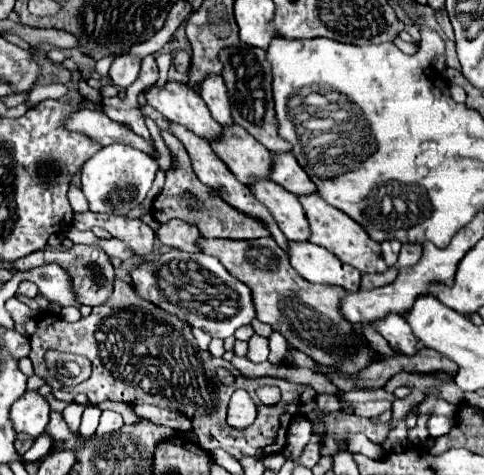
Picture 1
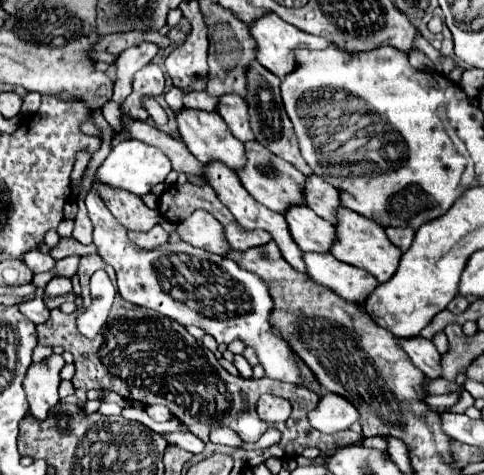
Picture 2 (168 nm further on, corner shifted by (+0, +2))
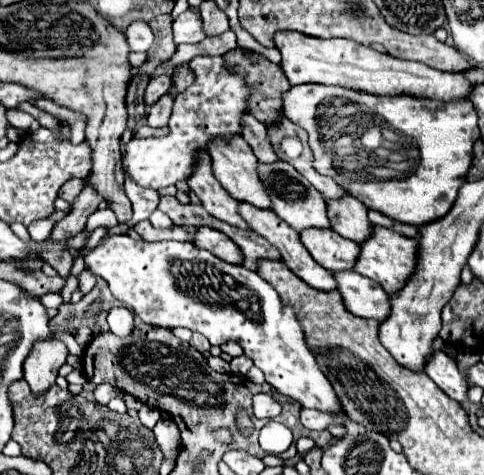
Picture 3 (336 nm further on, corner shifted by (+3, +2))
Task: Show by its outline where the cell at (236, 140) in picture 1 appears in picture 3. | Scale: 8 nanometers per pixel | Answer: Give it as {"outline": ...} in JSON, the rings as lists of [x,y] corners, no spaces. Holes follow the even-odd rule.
{"outline":[[[276,160],[272,164],[260,162],[258,178],[262,180],[264,188],[268,190],[268,196],[272,198],[272,212],[278,214],[284,222],[288,222],[296,232],[302,232],[304,228],[314,228],[314,226],[330,228],[324,196],[304,176],[300,176],[288,162],[284,162],[284,160]]]}

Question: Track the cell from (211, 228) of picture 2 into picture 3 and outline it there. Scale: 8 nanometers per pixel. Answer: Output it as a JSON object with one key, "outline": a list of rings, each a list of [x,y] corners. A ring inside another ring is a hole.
{"outline":[[[198,226],[196,228],[196,234],[194,234],[192,244],[198,246],[198,248],[204,248],[208,252],[212,252],[214,256],[222,258],[224,262],[242,264],[240,248],[226,234],[220,234],[218,230],[212,230],[208,226]]]}

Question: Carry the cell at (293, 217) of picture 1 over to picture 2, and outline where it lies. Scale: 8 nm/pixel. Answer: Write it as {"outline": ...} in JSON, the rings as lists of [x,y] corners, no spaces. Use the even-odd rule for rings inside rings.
{"outline":[[[293,208],[285,214],[293,240],[303,252],[331,252],[335,244],[335,226],[319,218],[311,208]]]}

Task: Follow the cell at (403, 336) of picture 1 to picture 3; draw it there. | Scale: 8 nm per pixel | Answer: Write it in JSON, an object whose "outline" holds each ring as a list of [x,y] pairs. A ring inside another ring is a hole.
{"outline":[[[436,350],[424,364],[424,372],[440,386],[440,390],[444,390],[450,398],[454,398],[456,402],[466,402],[466,382],[460,376],[456,362],[444,354],[442,350]]]}

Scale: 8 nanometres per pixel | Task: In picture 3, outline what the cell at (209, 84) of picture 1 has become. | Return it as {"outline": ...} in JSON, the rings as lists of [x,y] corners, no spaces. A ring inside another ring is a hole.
{"outline":[[[244,114],[242,138],[250,144],[250,148],[254,150],[254,154],[256,154],[256,158],[260,162],[274,162],[274,160],[278,160],[278,156],[270,148],[270,142],[266,140],[266,128],[264,128],[264,124],[258,122],[252,114]]]}

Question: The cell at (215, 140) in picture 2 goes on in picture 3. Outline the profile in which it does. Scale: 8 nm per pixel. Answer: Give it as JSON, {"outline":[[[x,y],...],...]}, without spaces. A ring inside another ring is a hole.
{"outline":[[[242,136],[232,138],[232,142],[212,142],[212,146],[208,146],[208,154],[212,158],[212,174],[214,178],[230,192],[232,198],[236,200],[244,200],[252,206],[258,208],[270,208],[270,198],[260,182],[260,178],[256,176],[256,156],[252,154],[252,148],[244,142]]]}

